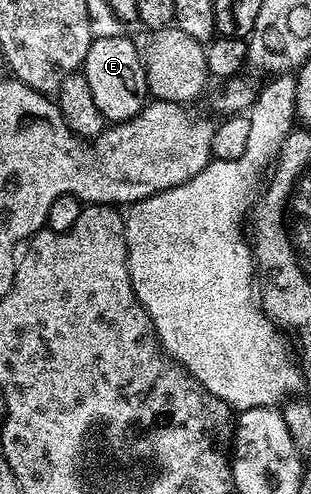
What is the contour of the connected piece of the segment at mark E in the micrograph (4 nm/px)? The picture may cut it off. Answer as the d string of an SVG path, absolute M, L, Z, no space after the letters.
M119 34L110 39L94 39L91 49L87 49L83 68L87 85L91 85L91 97L95 97L95 105L99 105L99 113L113 125L140 115L150 98L142 52L125 38L124 34Z

